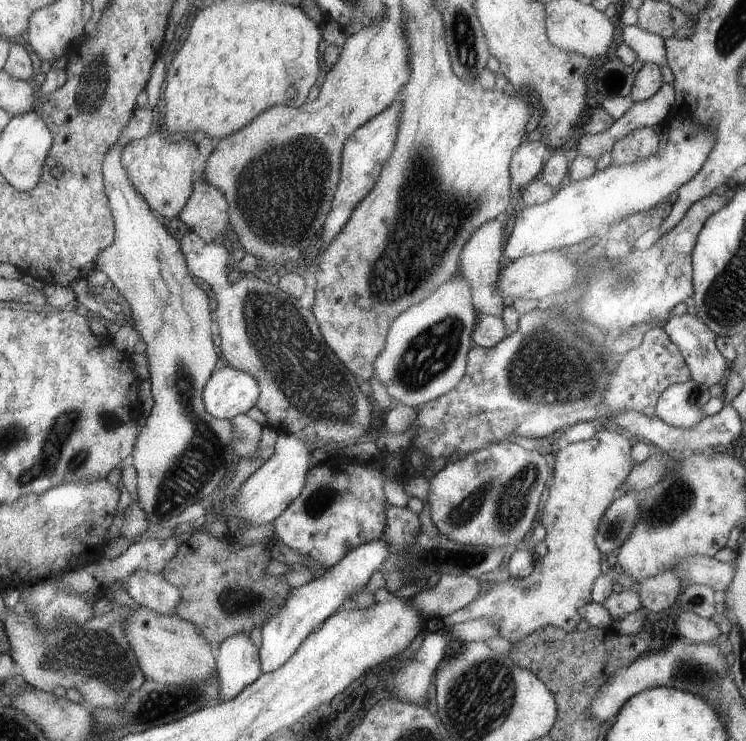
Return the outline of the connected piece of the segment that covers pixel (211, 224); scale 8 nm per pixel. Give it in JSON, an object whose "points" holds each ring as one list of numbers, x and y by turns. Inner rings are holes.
{"points":[[199,178,178,218,206,243,217,244,229,228,226,198,218,188]]}

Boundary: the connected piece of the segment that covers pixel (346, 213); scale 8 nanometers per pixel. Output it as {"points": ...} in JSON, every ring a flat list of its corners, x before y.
{"points":[[395,98,389,107,375,115,373,119,369,119,361,127,356,128,353,134,347,138,345,146,342,148,341,178,338,180,338,186,335,187,331,210,326,216,326,222,323,223,320,232,319,242,322,243,320,251,327,247,330,240,342,230,347,219,354,212,354,208,366,198,366,194,374,187,383,163,389,159,391,151,394,150,394,144,397,142,398,118,401,112,402,104]]}

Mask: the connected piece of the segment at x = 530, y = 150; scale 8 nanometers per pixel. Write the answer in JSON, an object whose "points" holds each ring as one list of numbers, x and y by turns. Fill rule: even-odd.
{"points":[[523,140,510,158,508,171,511,174,511,184,524,187,533,182,551,154,545,143]]}

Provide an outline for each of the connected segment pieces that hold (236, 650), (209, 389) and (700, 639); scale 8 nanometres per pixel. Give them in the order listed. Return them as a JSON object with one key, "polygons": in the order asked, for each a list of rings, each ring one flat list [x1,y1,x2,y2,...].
{"polygons":[[[239,633,214,647,216,675,218,676,218,698,233,698,244,686,250,685,262,672,258,649,249,635]],[[224,366,207,379,203,391,206,411,216,419,232,419,257,402,259,384,247,373]],[[680,612,674,627,683,640,695,644,708,643,721,634,712,619,704,619,692,612]]]}

